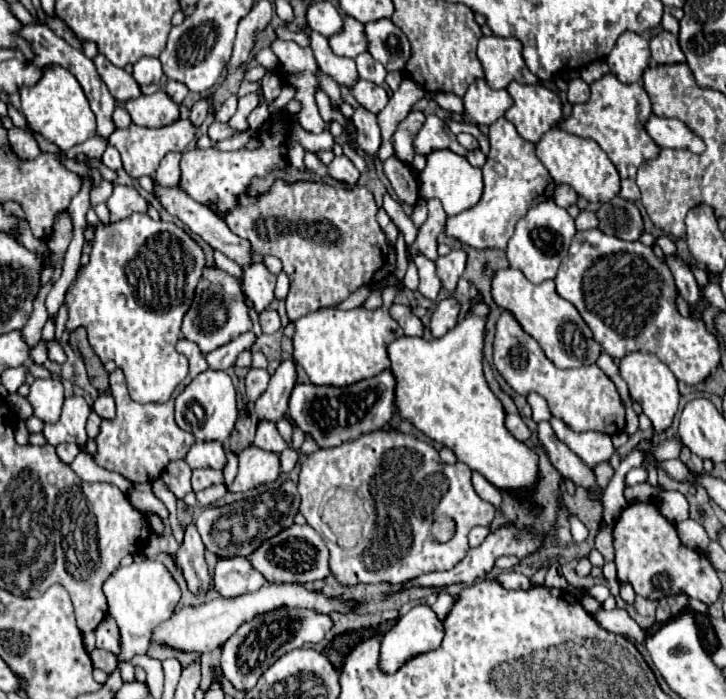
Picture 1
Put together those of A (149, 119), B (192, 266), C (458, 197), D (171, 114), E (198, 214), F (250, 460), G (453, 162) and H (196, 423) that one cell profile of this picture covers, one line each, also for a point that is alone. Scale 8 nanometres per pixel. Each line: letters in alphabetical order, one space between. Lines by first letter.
A D
B
C G
E
F
H

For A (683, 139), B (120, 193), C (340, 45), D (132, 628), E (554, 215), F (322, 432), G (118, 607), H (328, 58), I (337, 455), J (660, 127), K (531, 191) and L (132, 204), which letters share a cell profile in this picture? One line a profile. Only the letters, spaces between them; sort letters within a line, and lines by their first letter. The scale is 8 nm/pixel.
A J
B L
C
D G
E
F
H
I
K

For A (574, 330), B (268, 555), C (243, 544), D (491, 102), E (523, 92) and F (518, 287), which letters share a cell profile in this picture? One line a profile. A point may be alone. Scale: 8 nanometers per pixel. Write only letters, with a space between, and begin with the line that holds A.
A F
B
C
D
E

